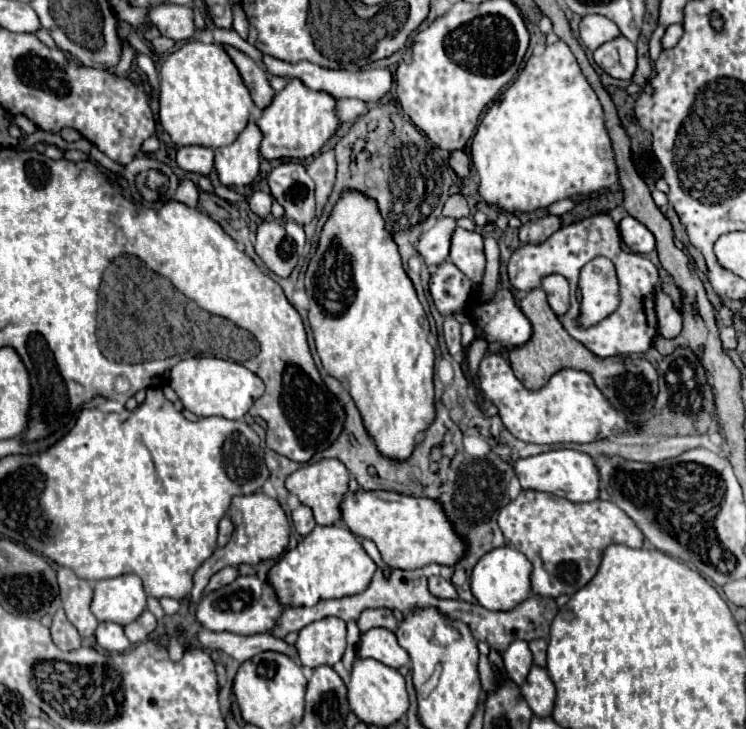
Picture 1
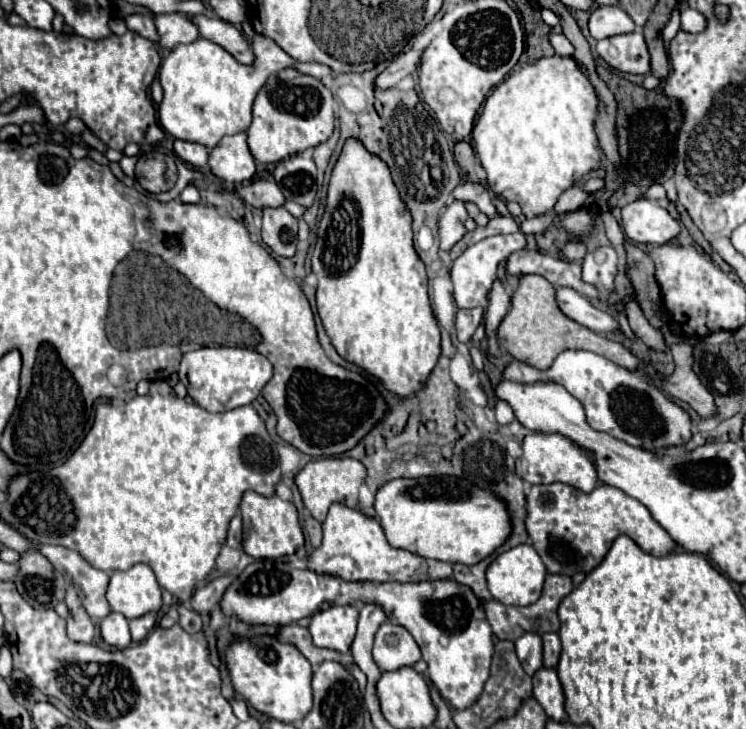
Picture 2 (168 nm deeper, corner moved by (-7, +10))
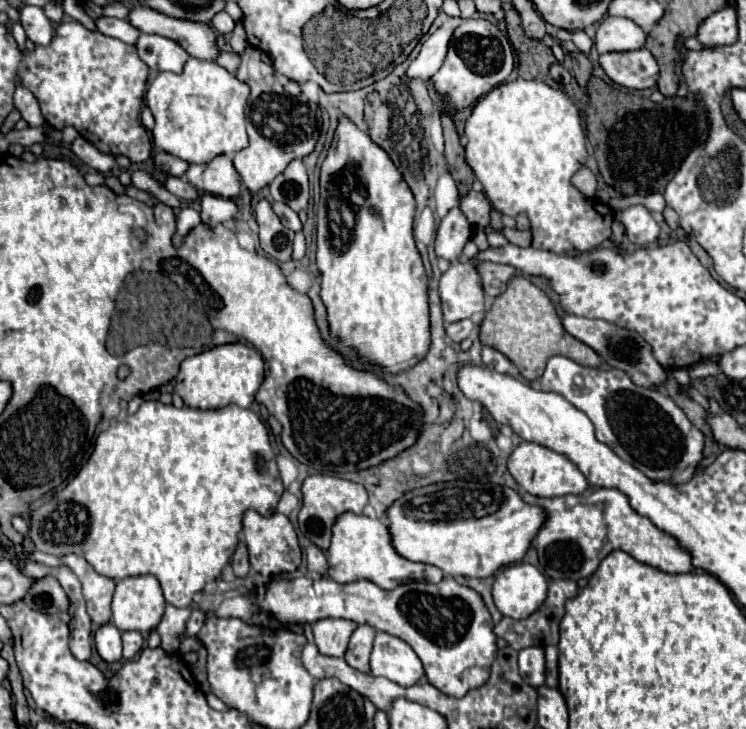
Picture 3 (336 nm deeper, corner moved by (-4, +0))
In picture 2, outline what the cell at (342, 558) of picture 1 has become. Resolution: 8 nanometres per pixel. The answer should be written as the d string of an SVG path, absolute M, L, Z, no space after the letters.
M331 504L327 520L323 522L323 544L309 556L309 570L319 574L335 574L343 580L371 580L371 582L415 582L415 580L443 580L451 578L453 568L449 562L427 560L407 550L389 546L385 532L377 518L365 516L357 508Z

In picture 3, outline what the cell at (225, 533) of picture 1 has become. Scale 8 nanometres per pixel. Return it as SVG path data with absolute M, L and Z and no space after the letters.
M242 540L236 546L236 552L232 556L230 566L234 568L236 576L246 576L248 574L248 568L250 568L250 564L248 564L248 550L246 550L246 544Z

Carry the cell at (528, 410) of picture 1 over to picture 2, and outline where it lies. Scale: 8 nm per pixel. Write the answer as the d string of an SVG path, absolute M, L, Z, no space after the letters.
M563 350L547 370L533 368L525 362L509 364L503 372L509 380L531 384L535 380L555 380L567 388L583 406L593 430L601 430L635 448L659 452L671 446L683 446L691 440L691 416L673 400L669 400L651 380L645 370L627 370L615 362L587 352Z

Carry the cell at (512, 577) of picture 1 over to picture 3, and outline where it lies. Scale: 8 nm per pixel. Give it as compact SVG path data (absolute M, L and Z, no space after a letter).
M528 562L510 564L496 574L492 598L502 616L528 618L546 598L546 578Z

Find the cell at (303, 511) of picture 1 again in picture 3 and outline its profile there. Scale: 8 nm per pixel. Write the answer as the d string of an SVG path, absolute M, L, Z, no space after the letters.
M310 544L306 548L306 560L308 560L308 570L310 572L318 572L322 576L326 576L326 554L316 546L316 544Z

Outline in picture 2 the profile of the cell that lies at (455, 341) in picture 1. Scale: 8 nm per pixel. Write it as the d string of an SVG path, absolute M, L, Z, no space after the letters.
M471 308L471 310L459 310L457 312L457 338L459 342L469 342L475 328L483 322L483 308Z

